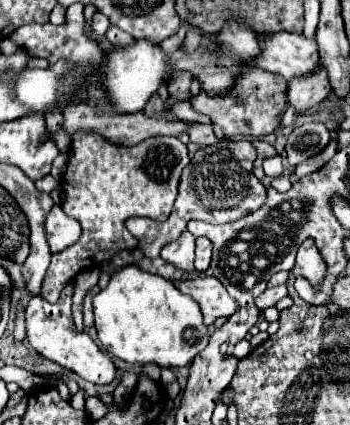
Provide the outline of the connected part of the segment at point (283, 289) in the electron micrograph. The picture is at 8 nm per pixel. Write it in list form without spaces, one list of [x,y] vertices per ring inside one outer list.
[[[277,285],[277,287],[267,287],[259,297],[257,297],[257,307],[263,311],[265,307],[275,305],[281,297],[287,295],[287,285]]]

